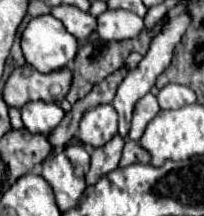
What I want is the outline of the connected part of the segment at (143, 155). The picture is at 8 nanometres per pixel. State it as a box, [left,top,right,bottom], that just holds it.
[119,138,151,168]

